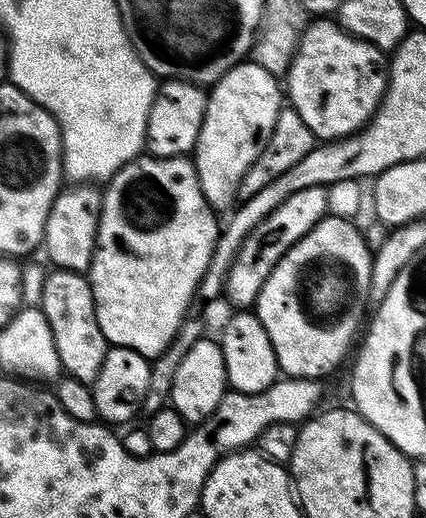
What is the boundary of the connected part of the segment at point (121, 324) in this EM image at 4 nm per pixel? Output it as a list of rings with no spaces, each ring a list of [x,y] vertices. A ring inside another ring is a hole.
[[[175,155],[169,159],[150,157],[146,161],[146,181],[140,179],[122,183],[121,178],[123,176],[118,173],[107,180],[104,200],[100,204],[100,223],[96,226],[96,250],[92,252],[92,265],[86,272],[86,278],[92,285],[92,296],[94,297],[96,316],[98,317],[98,329],[102,329],[108,344],[113,347],[134,349],[134,353],[138,353],[151,361],[166,350],[170,345],[170,341],[178,333],[178,329],[184,324],[185,318],[189,314],[188,306],[191,305],[192,298],[194,300],[197,298],[200,279],[210,265],[210,257],[214,253],[216,238],[220,236],[221,224],[216,223],[216,219],[218,219],[217,212],[213,211],[212,206],[208,204],[202,193],[200,182],[196,176],[196,165],[191,158]]]

